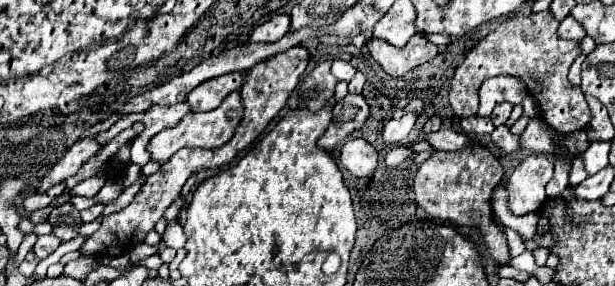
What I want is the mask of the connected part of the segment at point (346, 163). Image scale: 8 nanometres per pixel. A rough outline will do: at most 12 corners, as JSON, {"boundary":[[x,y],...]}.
{"boundary":[[365,139],[341,149],[341,165],[353,177],[377,169],[379,151]]}

